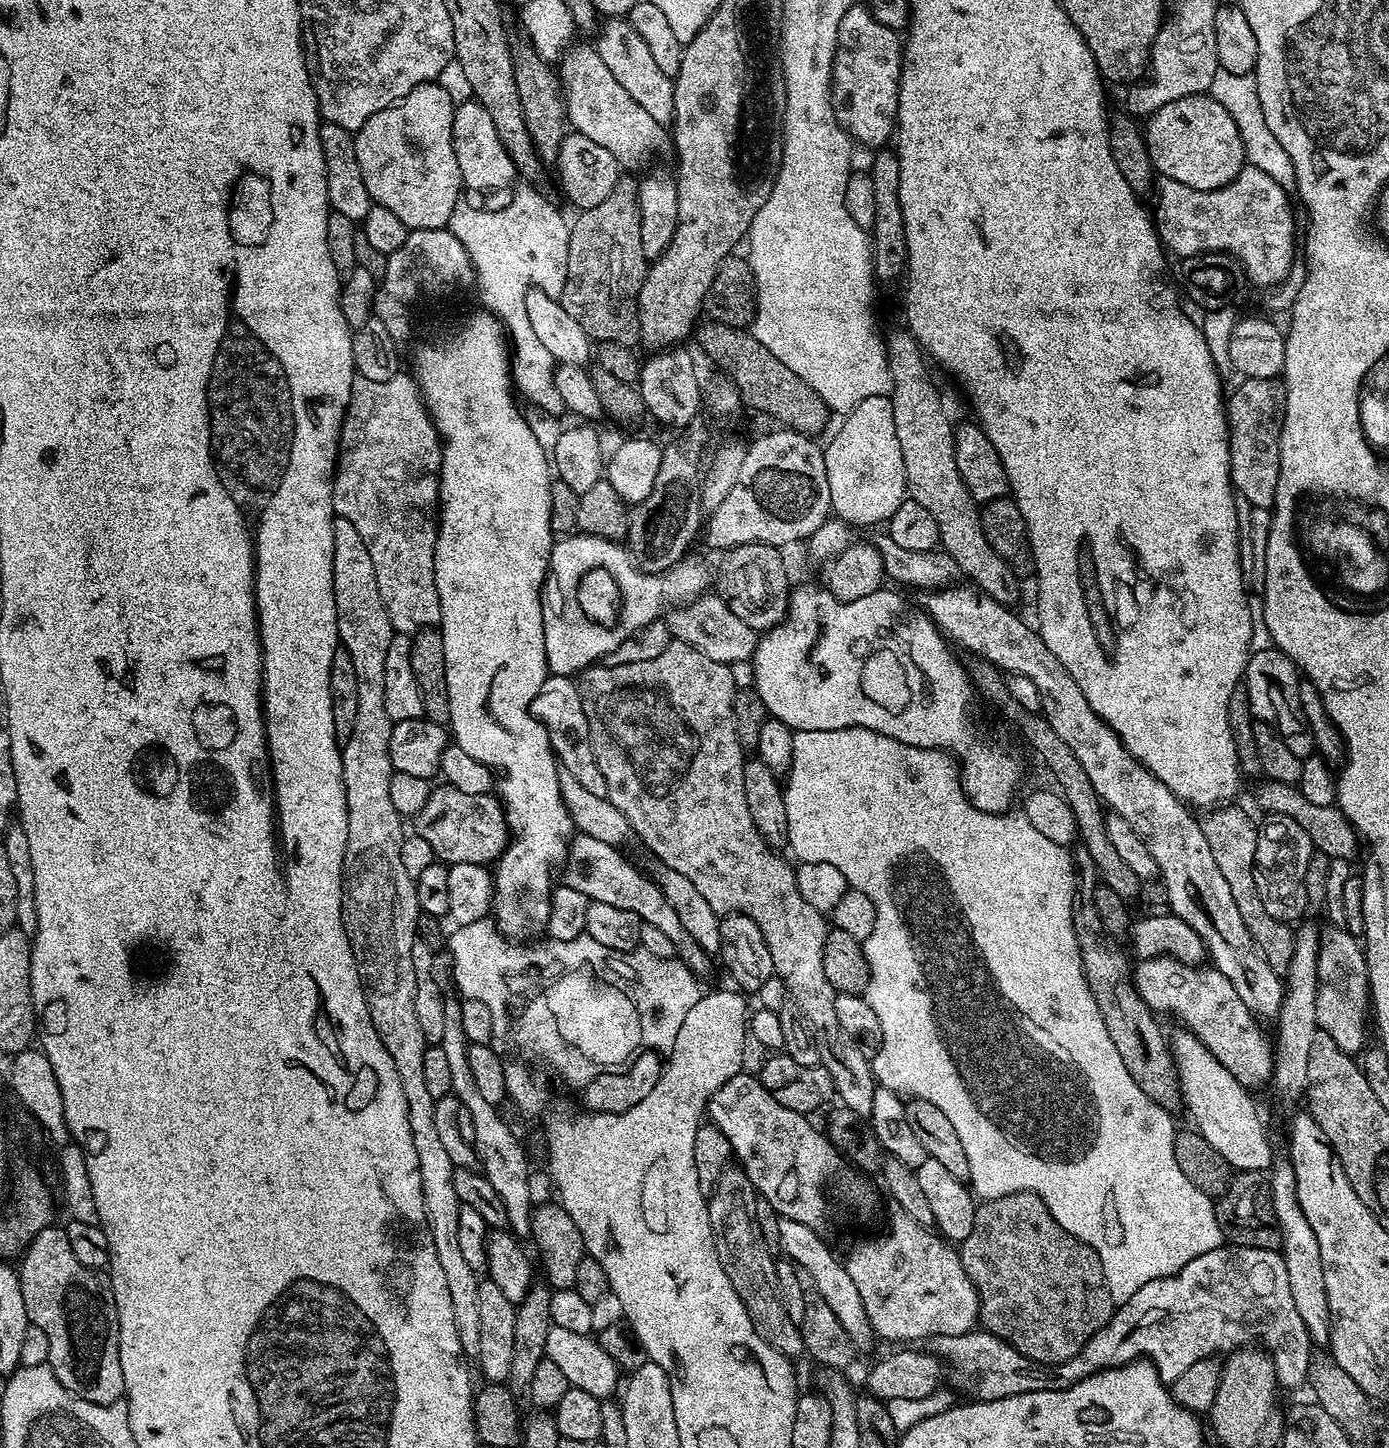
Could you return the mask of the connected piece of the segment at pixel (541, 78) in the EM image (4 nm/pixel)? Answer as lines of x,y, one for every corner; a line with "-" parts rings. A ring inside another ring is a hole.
525,46
521,52
518,52
515,57
515,66
514,78
517,79
526,130
529,131
540,159
544,162
554,162
558,158
560,147
570,128
564,111
564,98
559,75
549,61
543,60
539,52
531,46

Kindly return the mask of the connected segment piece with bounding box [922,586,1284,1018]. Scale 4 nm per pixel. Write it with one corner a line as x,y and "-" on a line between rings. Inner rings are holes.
945,586
929,591
928,596
922,603
923,611
936,624
941,633
953,645
961,644
968,651
973,652
976,658
989,660
994,667
1005,673
1030,678
1034,687
1038,689
1040,699
1040,712
1048,720
1055,733
1059,735
1074,750
1074,755
1086,770
1086,775
1093,783
1101,801
1111,811
1118,813
1146,842
1146,850
1150,850
1150,858
1154,858
1156,871
1159,879
1164,879
1164,896
1168,899
1171,915
1182,918
1190,930
1194,930
1202,938
1206,949
1207,959
1211,967
1217,968
1226,978
1230,978
1230,986
1238,990
1238,998
1246,1002
1246,1006
1258,1018
1275,1017
1276,1011
1284,997
1284,985
1281,973
1275,972
1262,958
1262,954
1256,949
1256,944
1250,938
1250,930
1246,930
1246,922
1242,922
1242,914
1238,914
1238,906
1234,903
1234,897
1230,894
1230,885
1226,883
1226,877
1220,873
1214,863
1214,853
1210,850
1210,842
1206,842
1201,821
1192,817
1193,809
1178,799
1163,782
1150,770
1146,770
1126,749
1120,741
1116,731
1103,720
1094,710
1090,710
1090,702
1086,702
1086,696
1082,690
1078,690
1078,682
1070,678
1066,666
1050,654
1050,646
1042,642
1039,631
1032,628
1020,616
1015,616
1013,609
1006,604
999,604
994,598
984,595
975,587
956,588
957,586

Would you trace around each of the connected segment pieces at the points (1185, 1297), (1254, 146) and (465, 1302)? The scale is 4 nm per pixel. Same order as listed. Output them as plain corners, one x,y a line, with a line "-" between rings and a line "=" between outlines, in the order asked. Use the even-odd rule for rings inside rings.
1221,1246
1210,1250
1206,1254
1198,1254
1198,1258
1194,1258
1190,1262
1186,1262
1186,1266
1182,1266
1182,1270
1177,1272
1175,1276
1167,1276
1166,1278
1158,1278
1154,1282
1146,1282
1146,1286
1142,1286
1142,1290
1138,1290
1138,1294
1134,1294
1134,1298
1130,1298
1126,1303
1119,1305
1113,1311
1110,1322
1106,1322
1106,1326
1102,1326
1102,1330
1098,1330
1086,1342
1086,1346
1082,1346
1082,1350
1078,1350
1078,1354
1074,1354
1074,1358
1070,1358
1061,1364
1039,1364
1037,1360
1026,1358
1018,1350
1014,1350
1014,1346
1010,1346
1006,1341
999,1340
994,1334
983,1330
973,1330
967,1332
964,1336
934,1336
930,1341
930,1348
935,1355
939,1356
941,1361
947,1365
947,1379
952,1379
951,1387
957,1393
965,1392
965,1397
977,1400
997,1400
998,1398
1006,1398
1014,1394
1026,1394
1027,1392
1037,1392
1038,1390
1062,1390
1074,1386
1078,1382
1082,1382
1082,1378
1093,1376
1096,1372
1100,1372
1104,1368
1117,1368
1123,1364
1130,1363
1131,1360
1147,1358
1151,1360
1152,1365
1158,1370
1160,1379
1165,1382
1173,1382
1179,1378
1180,1374
1184,1374
1194,1362
1199,1359
1215,1357
1218,1352
1227,1354
1237,1348
1245,1347
1245,1345
1260,1345
1270,1353
1272,1361
1276,1364
1276,1383
1281,1389
1296,1388
1299,1384
1303,1385
1308,1378
1308,1363
1314,1355
1314,1345
1308,1337
1306,1326
1302,1322
1302,1318
1298,1314
1298,1309
1294,1307
1294,1297
1290,1294
1290,1278
1286,1275
1286,1262
1279,1251
1271,1252
1270,1250
1262,1250
1261,1248
1247,1248
1246,1246
=
1219,68
1214,74
1214,81
1211,82
1208,92
1220,105
1226,107
1231,118
1234,119
1234,124
1238,127
1239,134
1242,135
1245,161
1251,167
1258,168
1268,174
1285,191
1293,191
1296,187
1294,164
1266,123
1255,77
1253,75
1236,75
=
336,516
332,522
334,530
334,606
338,614
338,634
343,651
350,654
354,662
354,675
358,678
358,714
354,714
354,730
350,738
343,741
340,749
342,758
342,782
346,792
346,818
348,819
348,837
344,851
344,893
342,894
342,922
346,938
356,956
356,969
360,982
364,986
364,997
368,1000
368,1013
382,1038
382,1046
390,1050
398,1078
402,1078
402,1094
406,1094
406,1108
410,1114
410,1132
414,1134
414,1150
418,1150
418,1164
422,1170
422,1194
428,1215
428,1225
434,1238
434,1250
438,1250
438,1262
446,1270
446,1286
450,1289
450,1303
454,1305
454,1326
458,1326
458,1338
462,1342
465,1357
476,1358
480,1355
480,1335
482,1325
478,1306
478,1286
481,1277
470,1270
466,1257
458,1246
458,1214
462,1207
454,1192
454,1172
456,1167
450,1162
442,1146
442,1137
434,1127
435,1098
426,1090
426,1077
422,1074
422,1058
426,1041
422,1026
418,1026
418,1013
414,1010
414,942
417,940
416,923
422,915
416,893
416,881
402,866
401,849
406,837
405,821
394,808
390,800
390,780
392,763
390,762
390,734
393,721
386,714
386,650
394,629
386,614
382,594
378,594
378,578
374,578
374,562
370,562
370,550
362,542
362,534
354,530
346,518

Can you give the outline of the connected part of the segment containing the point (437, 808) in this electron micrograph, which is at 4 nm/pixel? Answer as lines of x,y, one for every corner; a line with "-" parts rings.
447,786
431,789
426,804
414,816
414,822
415,835
430,842
435,859
448,866
491,865
504,851
510,836
503,803
495,795
462,794
462,790

